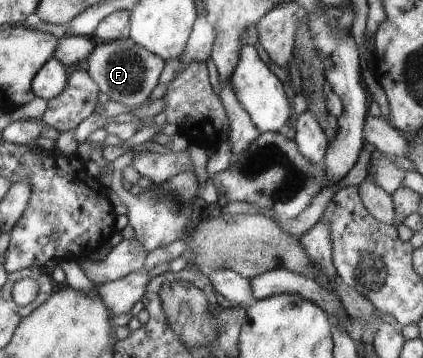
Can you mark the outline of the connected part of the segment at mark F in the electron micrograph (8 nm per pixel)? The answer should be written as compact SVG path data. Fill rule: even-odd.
M124 36L110 43L96 42L94 53L91 53L87 61L87 72L98 89L109 97L109 100L133 109L149 100L153 89L160 84L159 79L165 63L157 55Z

